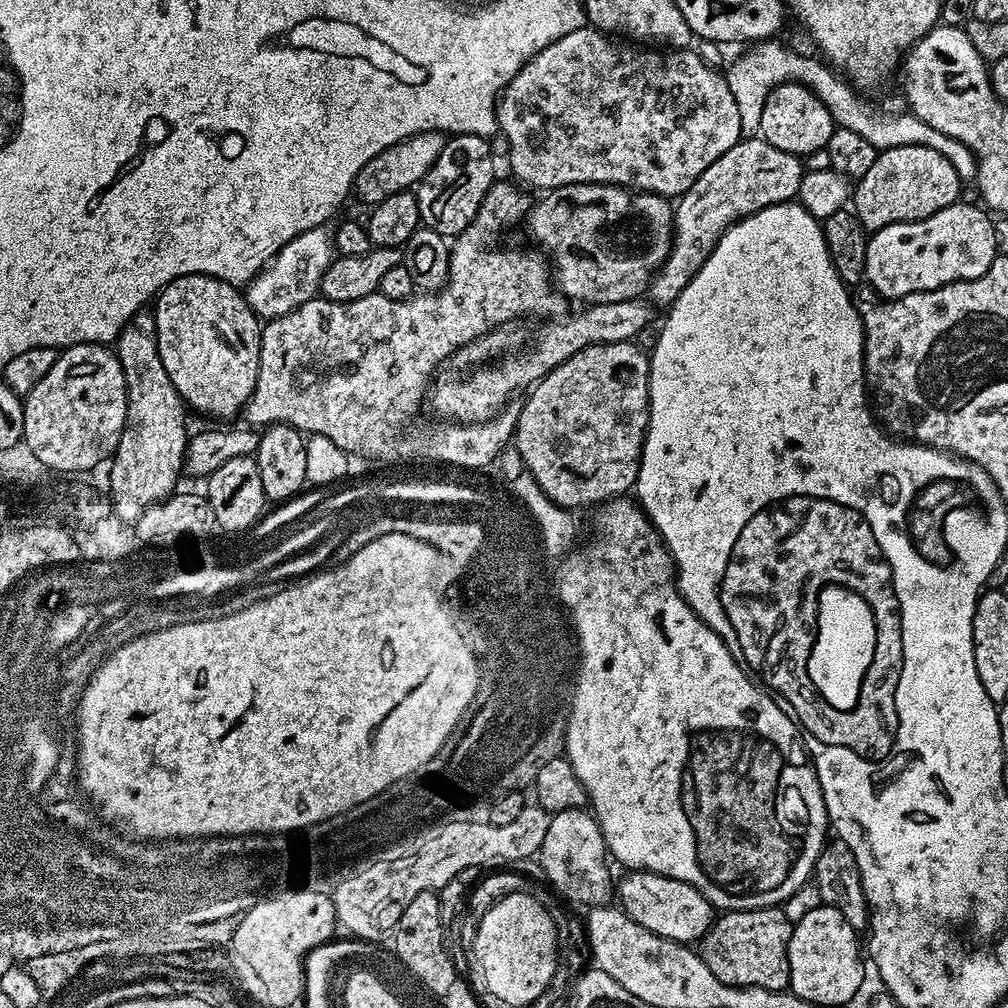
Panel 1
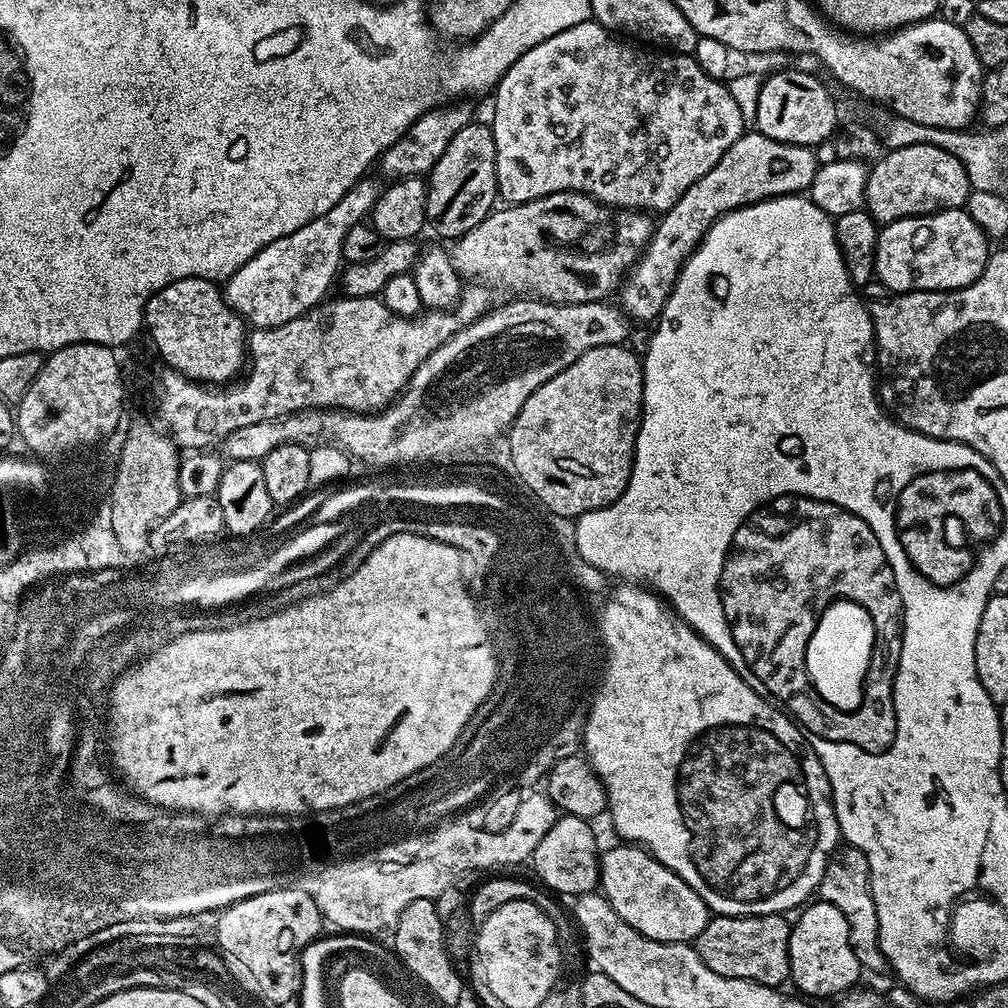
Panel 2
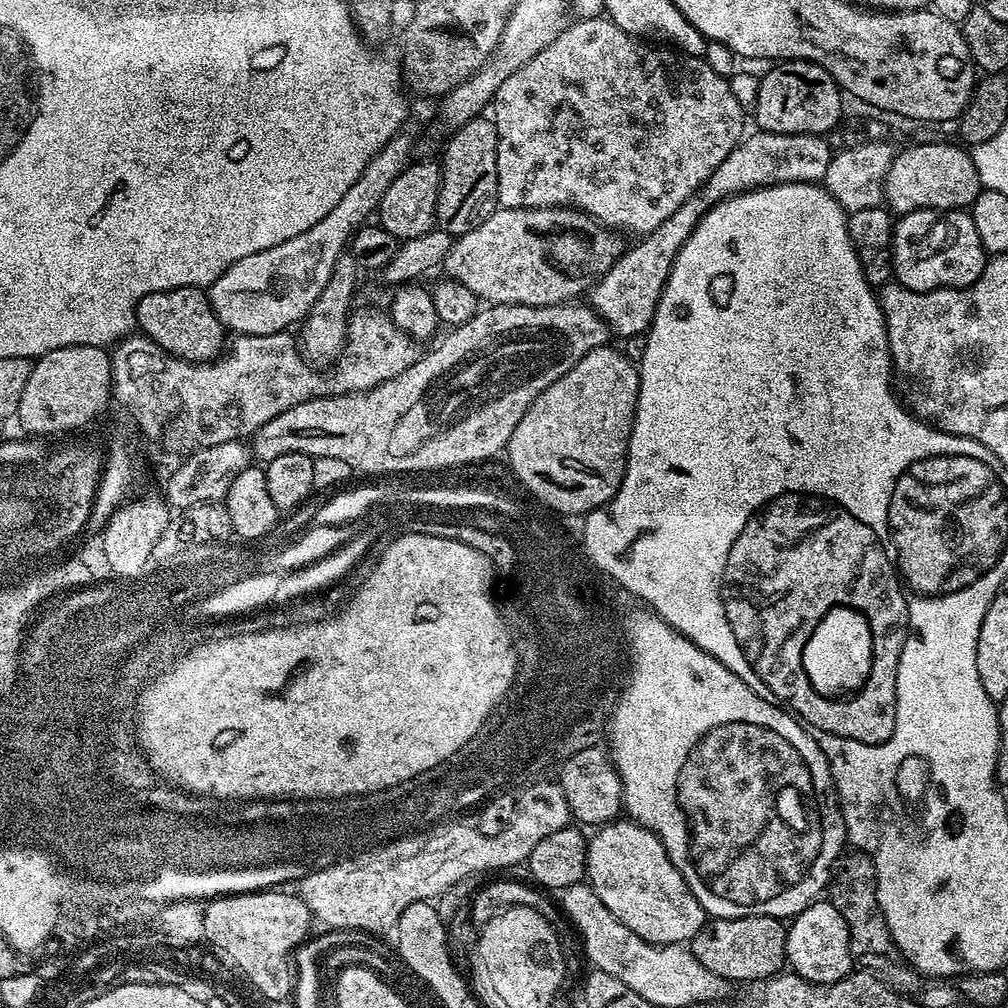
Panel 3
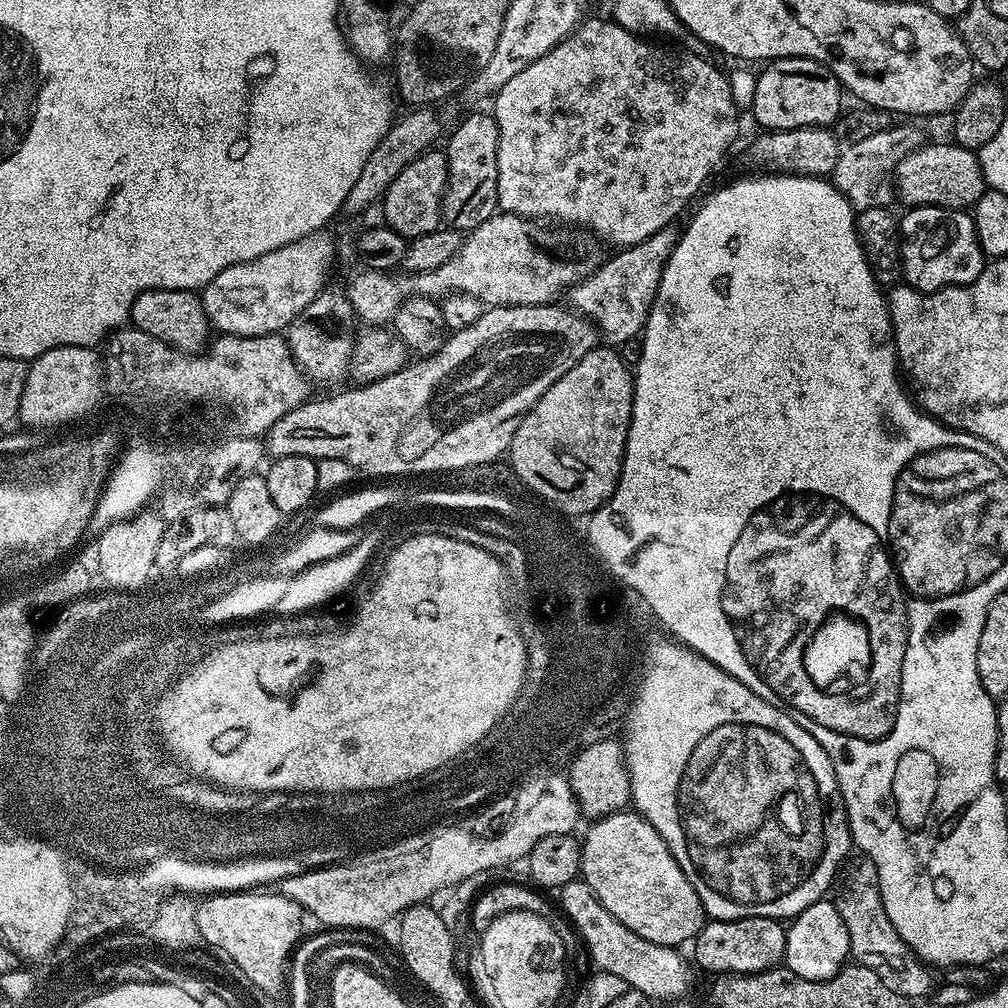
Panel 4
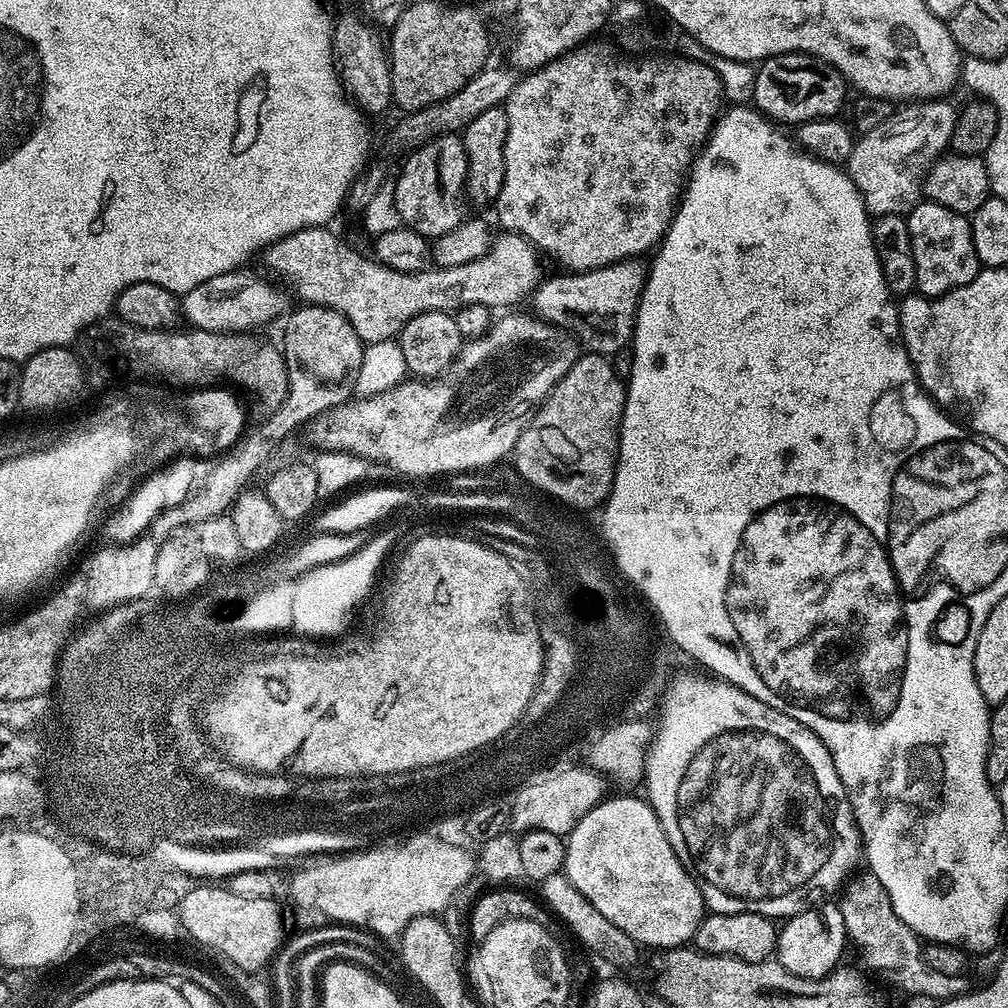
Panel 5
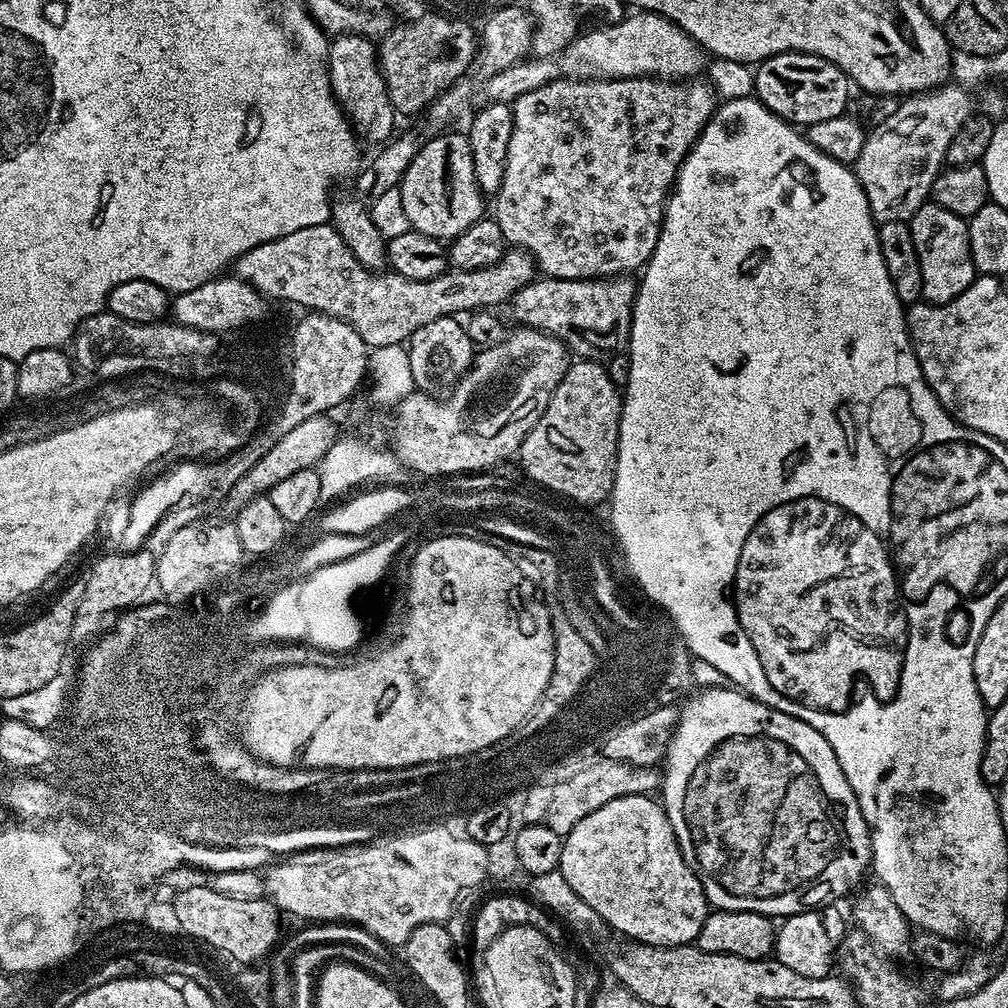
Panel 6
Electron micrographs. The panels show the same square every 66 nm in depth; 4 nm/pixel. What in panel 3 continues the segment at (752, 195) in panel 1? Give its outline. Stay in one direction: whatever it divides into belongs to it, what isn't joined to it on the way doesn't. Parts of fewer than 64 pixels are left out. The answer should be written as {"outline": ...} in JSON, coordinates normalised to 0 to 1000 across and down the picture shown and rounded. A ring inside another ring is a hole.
{"outline":[[[757,129],[739,134],[694,186],[657,224],[642,231],[631,243],[620,245],[619,250],[595,273],[585,287],[585,304],[603,320],[612,334],[637,333],[647,323],[647,316],[663,279],[665,268],[677,244],[685,236],[692,220],[715,198],[747,187],[762,187],[766,183],[813,183],[827,154],[827,147],[813,133],[772,133]]]}

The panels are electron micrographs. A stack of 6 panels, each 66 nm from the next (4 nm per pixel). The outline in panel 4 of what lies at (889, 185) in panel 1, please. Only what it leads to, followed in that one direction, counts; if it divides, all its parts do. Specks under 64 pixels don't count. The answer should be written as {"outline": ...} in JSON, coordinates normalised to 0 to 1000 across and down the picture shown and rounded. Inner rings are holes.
{"outline":[[[947,141],[939,142],[918,142],[891,161],[887,187],[901,204],[960,208],[974,196],[978,184],[971,154]]]}

